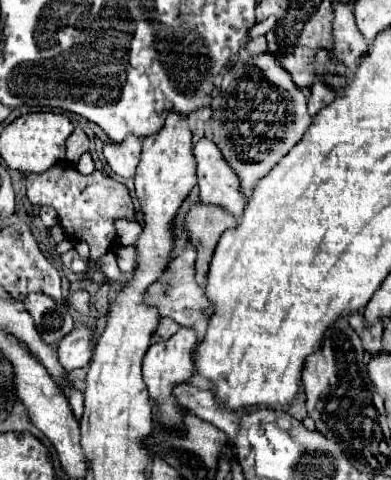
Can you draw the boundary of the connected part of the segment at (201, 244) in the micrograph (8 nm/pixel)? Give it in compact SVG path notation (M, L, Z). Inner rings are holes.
M198 202L188 210L184 230L188 232L192 246L196 246L196 282L200 286L206 284L208 266L218 238L224 230L234 228L236 224L236 218L220 206L208 206Z

